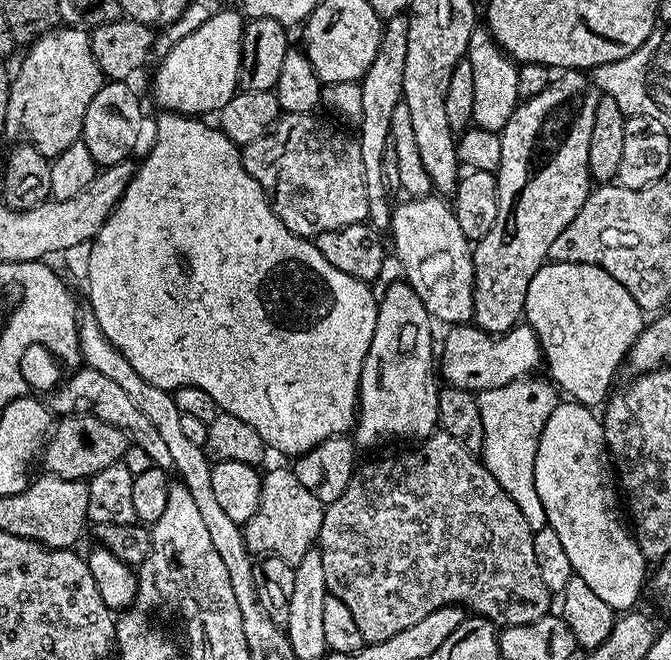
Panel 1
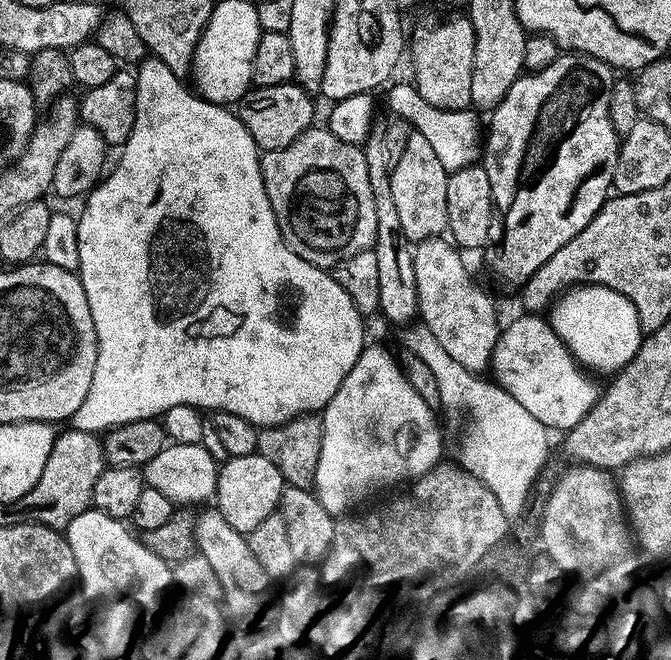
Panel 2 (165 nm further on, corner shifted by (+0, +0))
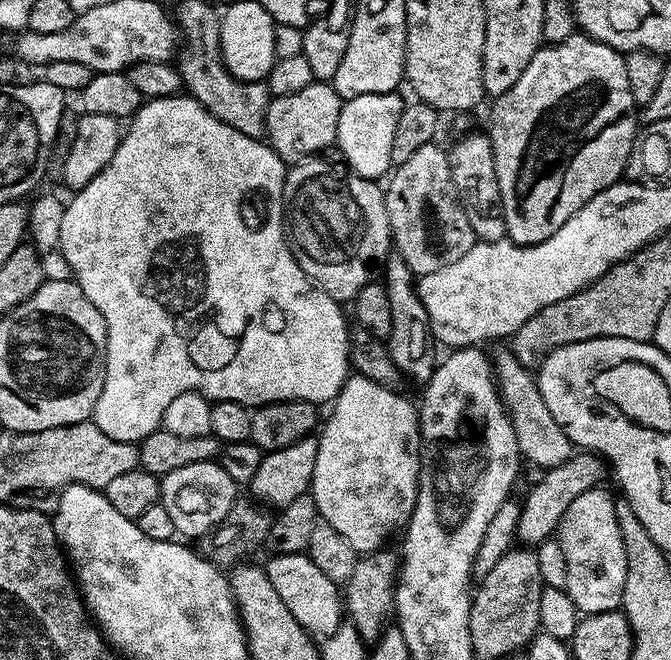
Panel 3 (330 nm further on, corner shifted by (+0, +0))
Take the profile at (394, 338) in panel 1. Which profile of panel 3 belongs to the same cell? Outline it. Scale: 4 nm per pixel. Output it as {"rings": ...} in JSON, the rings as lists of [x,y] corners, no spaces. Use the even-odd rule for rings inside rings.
{"rings":[[[349,375],[348,379],[340,387],[340,392],[331,405],[331,408],[333,407],[332,413],[329,414],[328,421],[325,424],[323,421],[322,431],[318,436],[320,445],[318,446],[318,458],[314,462],[310,495],[312,495],[316,503],[319,519],[325,524],[334,526],[334,530],[338,530],[338,534],[342,534],[342,538],[346,538],[346,542],[350,542],[350,546],[357,554],[369,554],[383,549],[388,544],[386,543],[387,540],[396,531],[397,535],[407,525],[416,505],[418,482],[420,481],[420,414],[417,405],[415,403],[411,404],[406,397],[407,395],[386,390],[386,386],[378,386],[378,382],[370,382],[370,378],[365,376]]]}

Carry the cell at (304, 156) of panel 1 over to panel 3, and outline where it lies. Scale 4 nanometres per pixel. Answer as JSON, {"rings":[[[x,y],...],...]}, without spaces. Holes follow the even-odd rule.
{"rings":[[[324,154],[313,156],[311,160],[301,160],[287,169],[284,177],[284,234],[288,249],[309,280],[329,292],[335,300],[352,302],[358,290],[373,279],[372,268],[379,269],[387,261],[393,247],[392,227],[384,201],[385,189],[376,180],[360,177],[343,159],[328,158]]]}

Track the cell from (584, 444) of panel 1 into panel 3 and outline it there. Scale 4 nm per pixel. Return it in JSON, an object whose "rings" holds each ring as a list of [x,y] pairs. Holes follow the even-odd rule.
{"rings":[[[597,486],[574,498],[558,529],[558,541],[568,567],[566,591],[584,614],[617,611],[626,582],[626,546],[622,546],[622,530],[618,530],[616,500],[604,490]]]}

